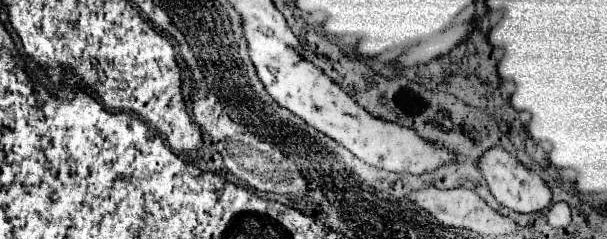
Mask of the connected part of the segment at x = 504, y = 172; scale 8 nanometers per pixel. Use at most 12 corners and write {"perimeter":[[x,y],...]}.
{"perimeter":[[502,148],[480,162],[492,196],[522,214],[546,208],[544,180]]}

